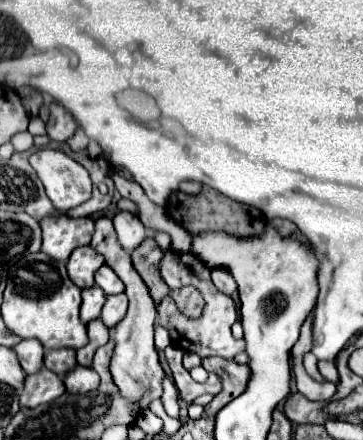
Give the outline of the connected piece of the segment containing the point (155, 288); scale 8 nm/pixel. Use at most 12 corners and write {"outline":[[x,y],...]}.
{"outline":[[153,238],[131,252],[135,270],[155,304],[169,294],[159,276],[163,250]]}

